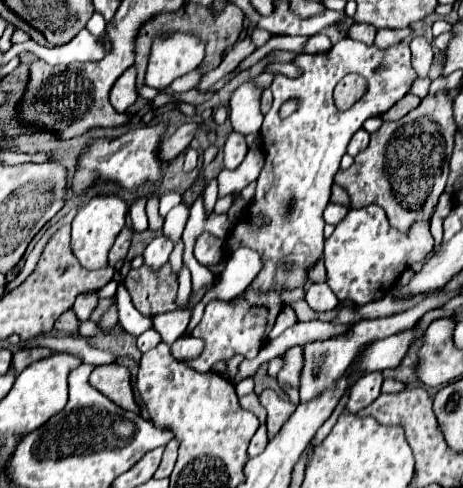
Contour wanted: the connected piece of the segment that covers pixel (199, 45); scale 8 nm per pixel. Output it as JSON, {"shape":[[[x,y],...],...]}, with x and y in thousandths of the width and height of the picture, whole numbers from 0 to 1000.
{"shape":[[[371,68],[354,80],[333,80],[324,109],[324,141],[315,174],[333,182],[363,178],[380,158],[423,141],[441,121],[441,84],[406,68]]]}

